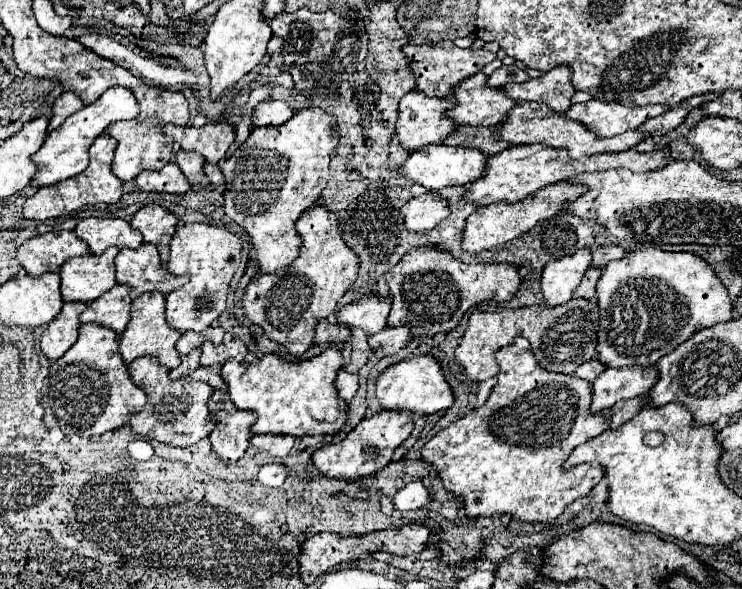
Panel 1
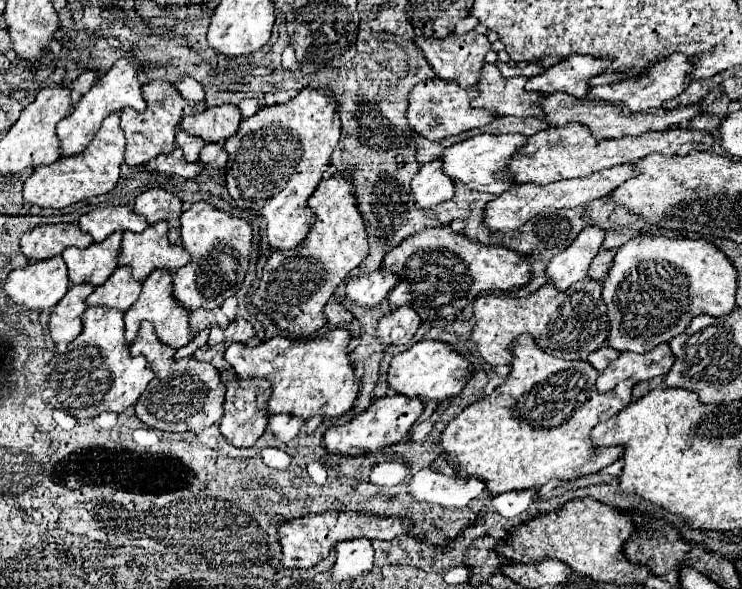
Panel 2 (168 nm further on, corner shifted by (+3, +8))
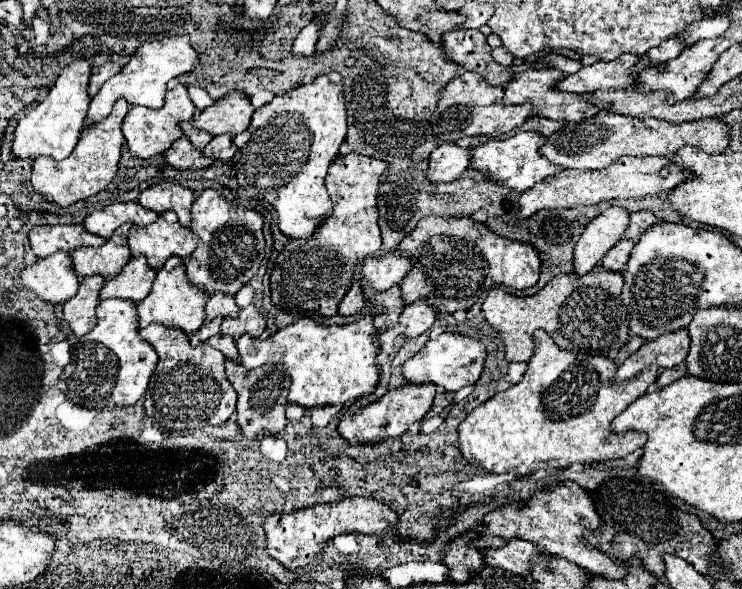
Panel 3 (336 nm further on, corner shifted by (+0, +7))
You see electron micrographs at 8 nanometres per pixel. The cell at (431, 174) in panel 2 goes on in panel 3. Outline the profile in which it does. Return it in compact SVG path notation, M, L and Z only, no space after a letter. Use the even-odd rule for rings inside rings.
M441 142L429 160L429 180L431 182L451 182L457 180L471 162L471 148L461 148L453 142Z

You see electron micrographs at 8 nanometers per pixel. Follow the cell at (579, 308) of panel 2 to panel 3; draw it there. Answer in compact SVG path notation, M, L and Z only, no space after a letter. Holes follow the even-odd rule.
M597 264L585 276L573 272L559 274L533 296L515 296L493 288L483 302L483 312L485 320L505 340L505 358L509 362L527 362L533 356L535 330L549 332L561 348L615 358L619 348L629 340L627 308L621 302L623 284L621 272L609 272Z

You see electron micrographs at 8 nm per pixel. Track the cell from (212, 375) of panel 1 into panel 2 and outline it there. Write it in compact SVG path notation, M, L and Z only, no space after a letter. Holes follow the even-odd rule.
M218 345L218 347L202 347L202 349L198 349L194 355L192 355L194 359L198 359L198 361L206 361L206 363L212 363L216 369L230 369L230 365L224 361L224 351L222 351L222 347Z

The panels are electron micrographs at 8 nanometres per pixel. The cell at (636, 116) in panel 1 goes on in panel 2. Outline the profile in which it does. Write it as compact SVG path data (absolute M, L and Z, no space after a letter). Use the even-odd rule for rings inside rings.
M674 53L662 61L658 61L644 77L640 77L638 81L630 79L630 81L618 81L618 83L610 83L604 87L592 87L586 95L588 101L608 101L608 103L618 103L622 107L628 107L632 113L640 113L646 111L650 107L660 107L664 101L674 99L676 95L680 95L686 87L688 87L688 73L690 69L690 61L686 59L686 55L682 53Z

